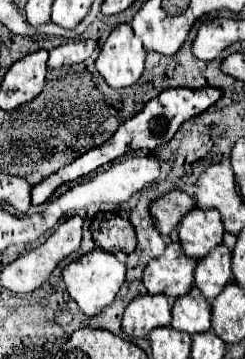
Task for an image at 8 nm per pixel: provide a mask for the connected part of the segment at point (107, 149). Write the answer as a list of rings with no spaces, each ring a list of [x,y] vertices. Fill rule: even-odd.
[[[171,88],[161,92],[157,98],[153,98],[139,114],[135,114],[133,118],[129,118],[125,124],[119,126],[119,130],[101,146],[95,146],[95,150],[87,150],[87,154],[83,154],[83,158],[71,162],[71,166],[65,166],[63,170],[51,174],[49,178],[45,178],[43,182],[39,182],[39,186],[31,188],[31,204],[43,204],[49,200],[49,196],[65,182],[73,182],[85,174],[91,174],[93,170],[101,168],[103,164],[131,152],[131,150],[155,150],[157,146],[169,142],[177,130],[181,128],[183,122],[187,122],[189,118],[205,112],[211,104],[215,104],[221,98],[221,90],[217,88],[203,88],[203,90],[191,90],[191,88]]]

